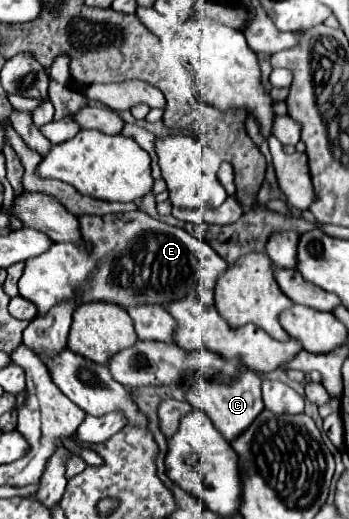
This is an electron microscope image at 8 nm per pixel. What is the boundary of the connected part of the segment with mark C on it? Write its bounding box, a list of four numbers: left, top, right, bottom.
[186,371,264,443]

